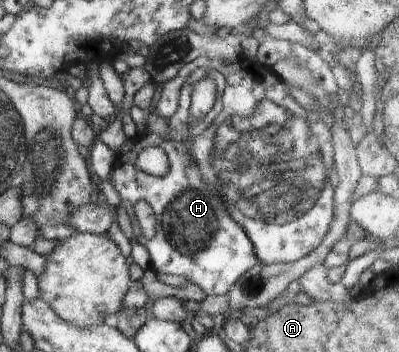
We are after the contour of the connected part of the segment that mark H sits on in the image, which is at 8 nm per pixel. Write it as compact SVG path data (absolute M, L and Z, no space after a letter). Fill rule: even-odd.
M201 65L187 77L187 83L183 84L181 93L183 95L189 93L194 83L205 77L211 77L217 88L217 99L209 113L201 121L189 121L189 129L187 129L187 101L183 97L183 105L179 101L175 115L169 119L169 133L166 136L162 137L154 132L138 135L133 140L133 147L127 153L117 154L117 160L111 172L111 185L115 187L120 205L126 208L125 211L134 225L136 221L133 205L137 201L147 201L155 213L157 220L155 237L147 239L136 226L129 234L134 242L143 245L149 252L150 268L165 275L183 275L211 297L228 293L239 277L255 267L259 261L245 230L227 215L225 203L217 195L217 188L209 189L203 182L201 171L191 169L199 168L195 157L191 155L191 141L193 137L205 133L205 129L222 112L222 92L227 85L227 78L223 77L221 72ZM179 121L181 121L182 131L179 129ZM183 135L189 135L191 141L183 139ZM149 146L161 147L165 151L170 163L170 172L167 175L154 176L137 168L137 155Z

